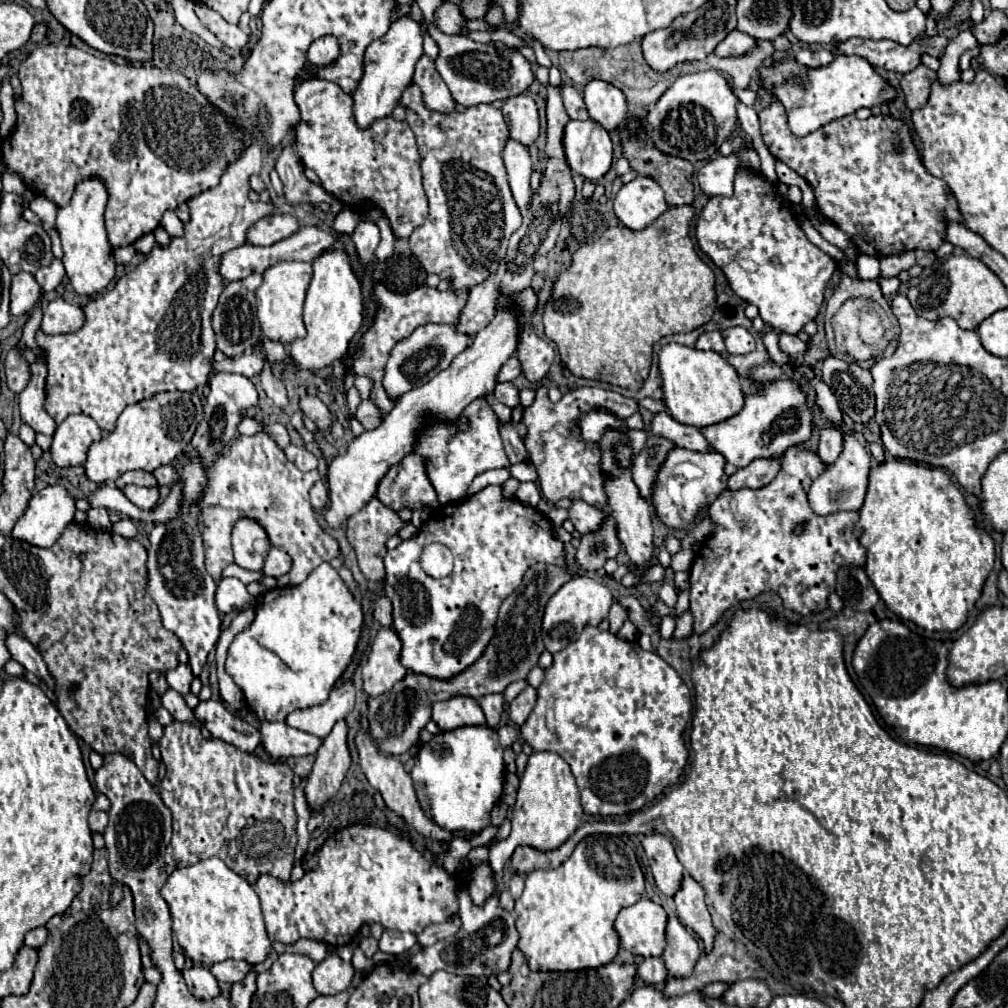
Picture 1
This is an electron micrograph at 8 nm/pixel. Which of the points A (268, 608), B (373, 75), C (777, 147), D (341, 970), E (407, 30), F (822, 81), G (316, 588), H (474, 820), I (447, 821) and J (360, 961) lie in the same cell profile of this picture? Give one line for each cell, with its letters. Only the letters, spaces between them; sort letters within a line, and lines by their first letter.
A G
B E
C
D
F
H I
J

